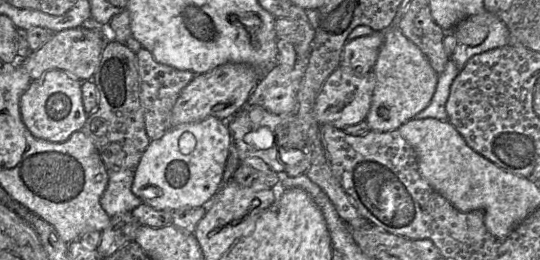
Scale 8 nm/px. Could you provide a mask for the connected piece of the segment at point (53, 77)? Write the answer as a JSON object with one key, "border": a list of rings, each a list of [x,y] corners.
{"border":[[[58,69],[48,70],[38,79],[31,80],[28,89],[20,96],[19,110],[24,125],[35,138],[52,143],[63,143],[72,133],[81,131],[88,116],[83,108],[82,82],[84,81],[75,79],[67,72]]]}

